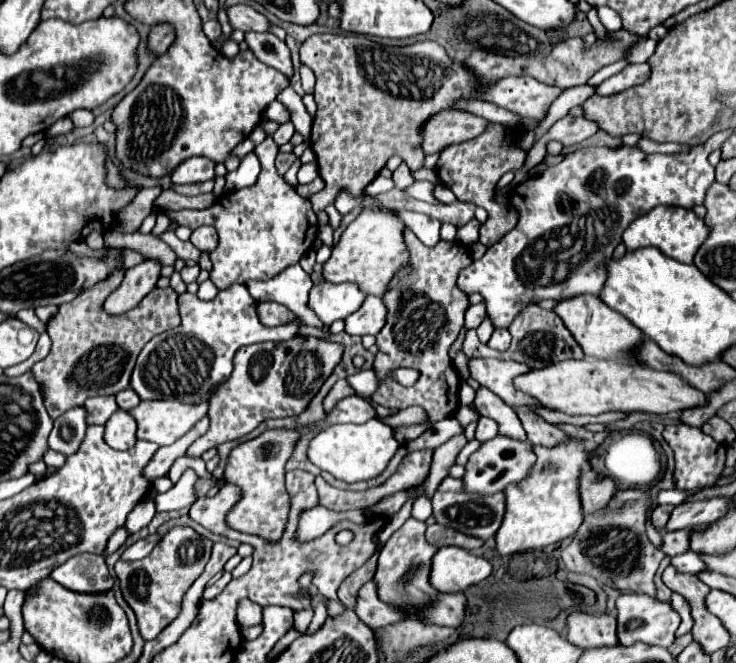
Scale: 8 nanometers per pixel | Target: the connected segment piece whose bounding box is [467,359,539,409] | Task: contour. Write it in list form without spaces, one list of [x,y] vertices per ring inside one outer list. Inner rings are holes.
[[[469,359],[467,367],[469,367],[469,375],[479,385],[497,393],[509,407],[517,409],[521,405],[539,405],[529,395],[523,395],[521,391],[515,391],[511,387],[511,379],[515,375],[529,371],[529,367],[523,367],[523,363],[515,363],[515,361],[511,363],[511,361],[501,361],[501,359]],[[475,363],[477,363],[477,367],[475,367]]]

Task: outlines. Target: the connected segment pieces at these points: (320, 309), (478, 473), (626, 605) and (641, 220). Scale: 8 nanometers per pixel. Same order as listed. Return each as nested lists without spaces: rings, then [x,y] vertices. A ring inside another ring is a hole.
[[[319,283],[309,291],[309,307],[323,321],[323,325],[331,325],[333,321],[349,317],[363,303],[365,295],[359,291],[355,283]]]
[[[497,435],[485,443],[469,457],[465,465],[465,475],[461,477],[463,489],[467,493],[477,493],[477,495],[495,495],[503,493],[507,485],[517,485],[523,479],[529,477],[531,467],[535,465],[537,457],[533,453],[533,443],[531,441],[519,441],[507,435]]]
[[[623,593],[617,599],[617,637],[621,645],[633,645],[637,641],[669,647],[675,641],[675,631],[679,627],[679,615],[667,601],[659,601],[641,593]]]
[[[659,205],[655,209],[651,209],[649,213],[637,217],[623,233],[623,243],[627,247],[627,251],[637,251],[643,247],[657,247],[661,253],[669,255],[675,261],[681,263],[693,263],[695,253],[699,251],[699,247],[705,243],[707,235],[709,235],[711,227],[693,213],[693,209],[685,209],[685,207],[667,207],[667,205]]]

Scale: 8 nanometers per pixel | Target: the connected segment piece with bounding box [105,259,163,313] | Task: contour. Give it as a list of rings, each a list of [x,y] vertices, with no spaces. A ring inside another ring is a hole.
[[[145,259],[143,263],[125,271],[123,283],[115,289],[115,295],[107,299],[105,311],[125,313],[135,307],[151,289],[155,289],[161,275],[161,263],[157,259]]]

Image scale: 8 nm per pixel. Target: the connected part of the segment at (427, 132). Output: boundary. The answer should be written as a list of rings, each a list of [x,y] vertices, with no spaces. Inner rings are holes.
[[[439,111],[431,115],[419,129],[421,149],[425,155],[429,155],[439,153],[443,147],[451,143],[473,139],[475,135],[479,135],[479,131],[483,131],[483,123],[487,121],[467,111]]]

